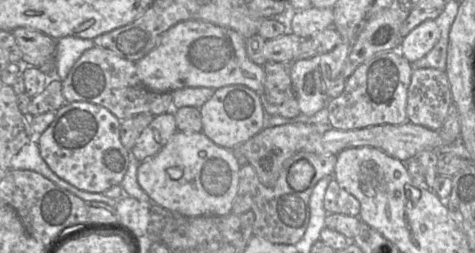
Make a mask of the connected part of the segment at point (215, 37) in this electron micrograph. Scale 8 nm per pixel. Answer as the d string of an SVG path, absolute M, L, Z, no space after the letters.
M185 20L169 28L157 46L135 63L136 73L143 85L154 92L172 92L187 87L218 89L240 84L260 96L264 69L247 56L245 40L230 28L201 20Z

